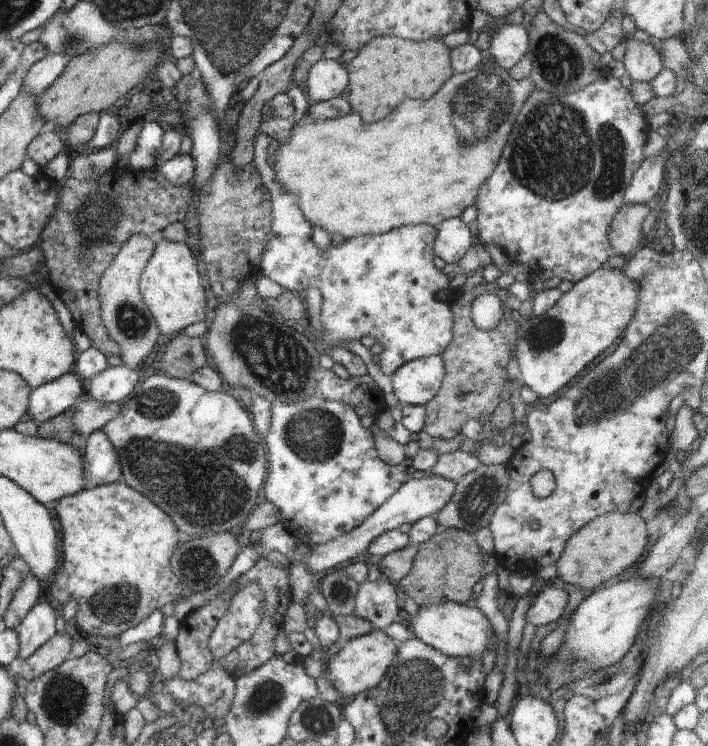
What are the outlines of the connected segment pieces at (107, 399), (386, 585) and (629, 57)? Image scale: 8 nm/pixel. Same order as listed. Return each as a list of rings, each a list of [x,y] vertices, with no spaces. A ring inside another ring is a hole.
[[[108,365],[100,374],[91,377],[86,385],[95,401],[103,403],[123,403],[138,384],[138,373],[126,365]]]
[[[383,576],[375,582],[365,581],[355,597],[353,616],[370,622],[373,629],[386,629],[404,616],[398,608],[395,589]]]
[[[634,37],[624,38],[626,52],[623,62],[627,76],[636,82],[652,82],[664,68],[660,51],[651,43],[641,42]]]

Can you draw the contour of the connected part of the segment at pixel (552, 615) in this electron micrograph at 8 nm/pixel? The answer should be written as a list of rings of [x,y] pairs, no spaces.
[[[546,588],[535,593],[536,599],[530,604],[526,614],[526,623],[537,627],[554,624],[564,612],[568,594],[558,588]]]

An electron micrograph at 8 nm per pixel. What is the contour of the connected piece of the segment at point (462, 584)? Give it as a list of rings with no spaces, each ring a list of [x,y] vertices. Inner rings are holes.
[[[441,529],[427,542],[416,548],[417,554],[410,573],[398,584],[422,609],[437,603],[451,601],[466,605],[471,596],[475,596],[482,583],[482,550],[472,534],[462,530]]]

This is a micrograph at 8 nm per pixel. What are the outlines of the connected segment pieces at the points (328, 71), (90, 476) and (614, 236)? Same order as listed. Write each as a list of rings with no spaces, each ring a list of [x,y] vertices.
[[[321,59],[309,70],[303,85],[305,95],[314,102],[339,97],[349,85],[349,74],[336,59]]]
[[[104,430],[92,432],[87,439],[82,441],[83,458],[85,459],[85,475],[87,484],[85,488],[91,489],[95,486],[108,483],[118,483],[121,476],[121,464]]]
[[[624,204],[612,219],[608,240],[614,254],[631,256],[646,241],[642,222],[650,214],[649,204]]]

